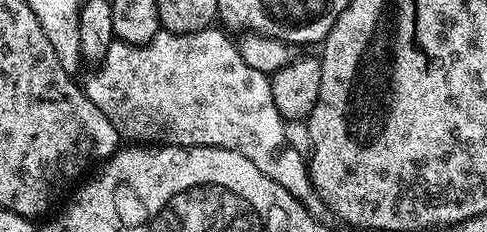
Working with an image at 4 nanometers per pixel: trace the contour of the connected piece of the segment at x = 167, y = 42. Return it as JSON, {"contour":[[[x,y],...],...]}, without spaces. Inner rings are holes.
{"contour":[[[214,26],[212,28],[199,30],[195,34],[175,34],[174,32],[162,30],[155,34],[155,38],[150,44],[128,44],[122,40],[114,39],[113,45],[109,48],[104,60],[98,67],[101,69],[99,69],[89,81],[84,81],[83,87],[91,98],[91,102],[95,102],[95,106],[99,106],[99,110],[103,110],[103,114],[107,114],[107,122],[111,122],[111,126],[115,126],[118,137],[125,139],[126,136],[126,138],[129,139],[126,141],[136,142],[141,146],[226,148],[227,150],[235,150],[239,154],[243,154],[243,158],[255,162],[255,166],[259,166],[259,170],[263,170],[263,174],[267,174],[267,178],[279,182],[279,186],[283,186],[292,196],[296,196],[310,212],[314,214],[320,213],[323,205],[321,199],[319,199],[317,193],[313,190],[313,183],[309,180],[309,165],[307,160],[301,157],[298,151],[289,148],[285,143],[286,121],[282,120],[279,110],[275,110],[275,98],[271,98],[269,77],[264,76],[259,70],[247,66],[247,62],[243,62],[243,58],[241,57],[240,47],[238,47],[234,41],[232,44],[224,34],[226,35],[220,27]]]}

